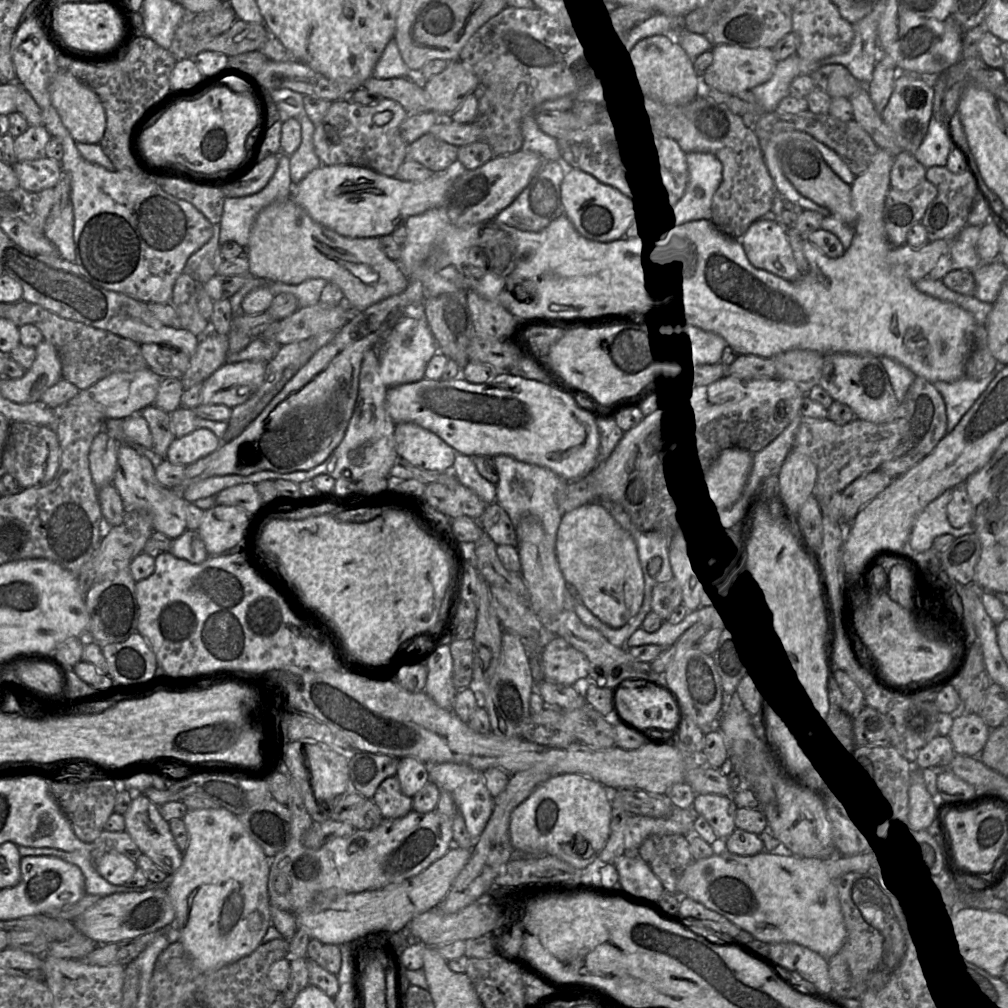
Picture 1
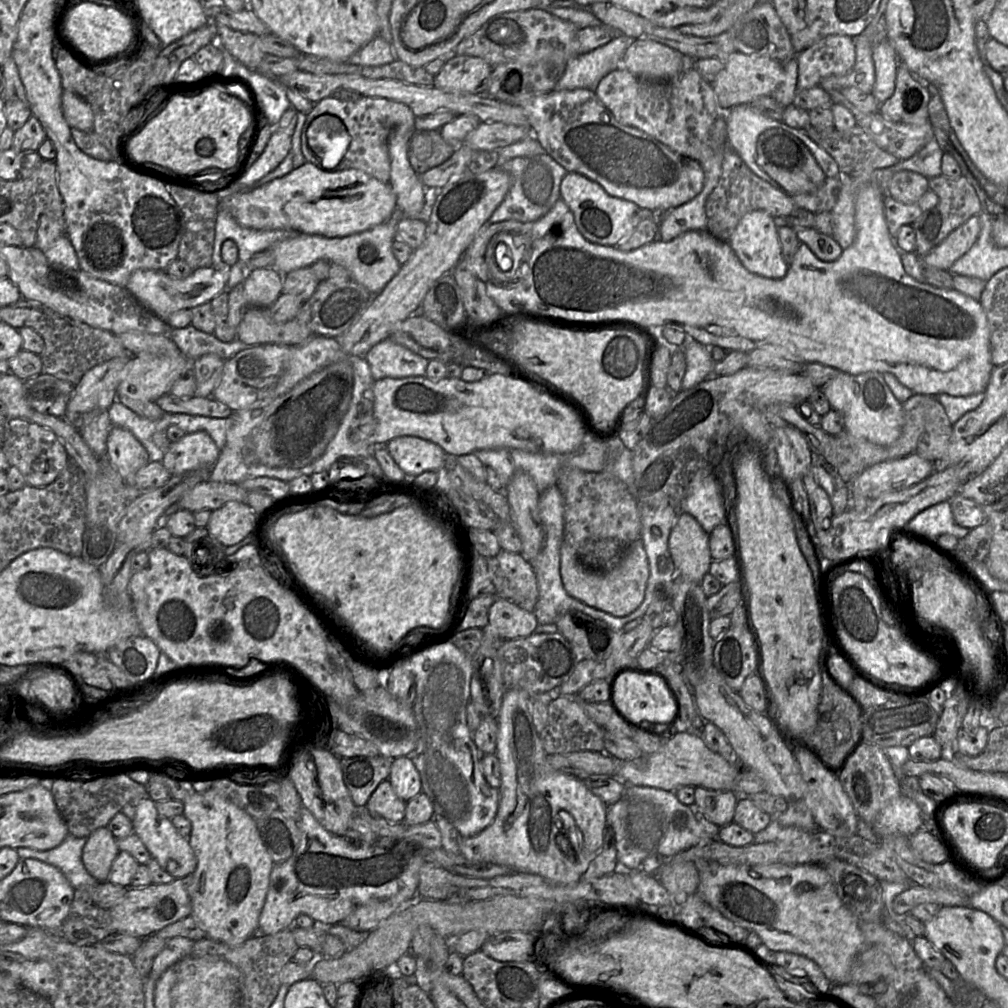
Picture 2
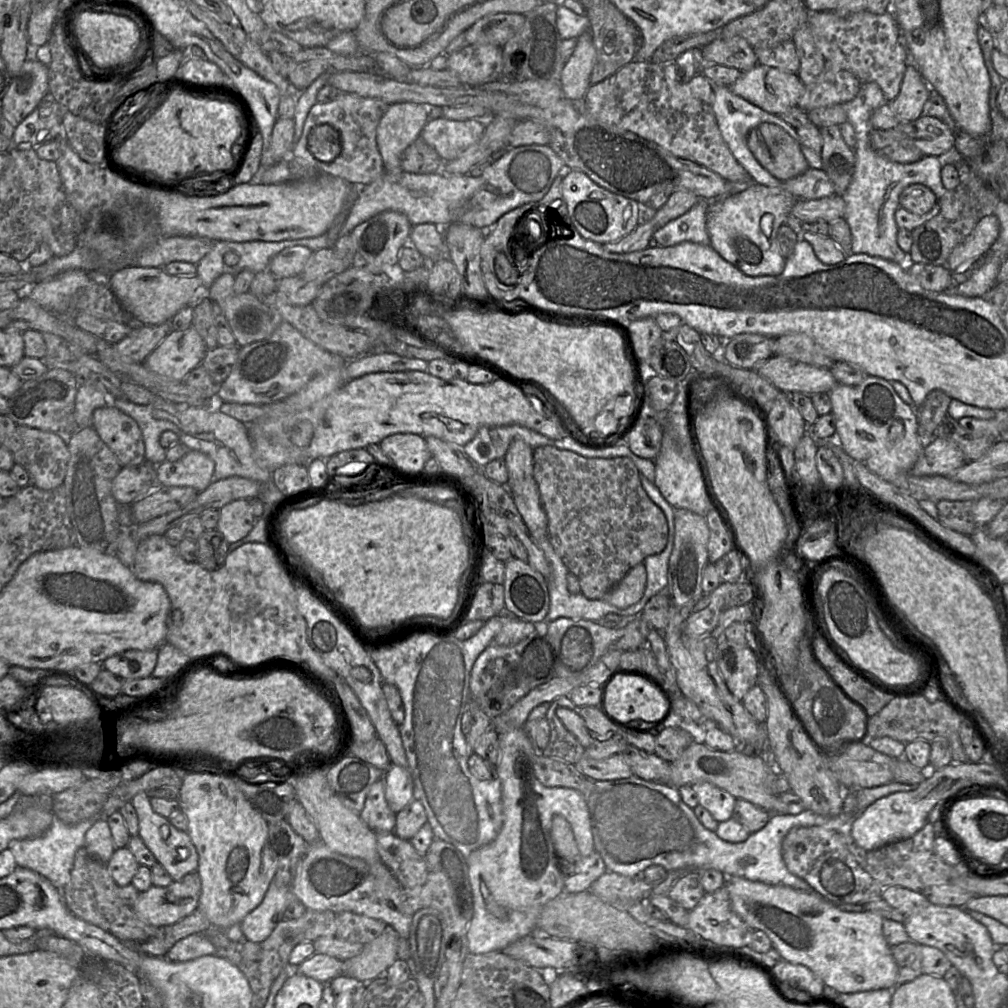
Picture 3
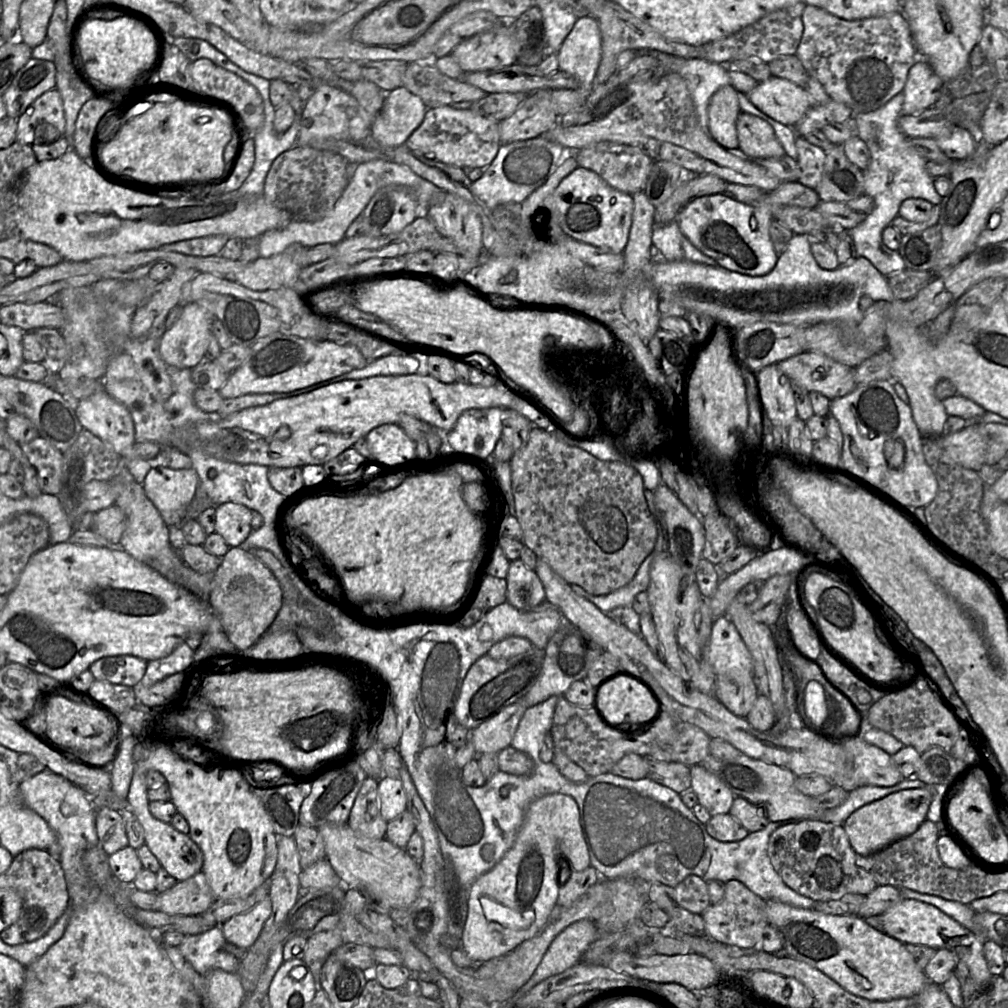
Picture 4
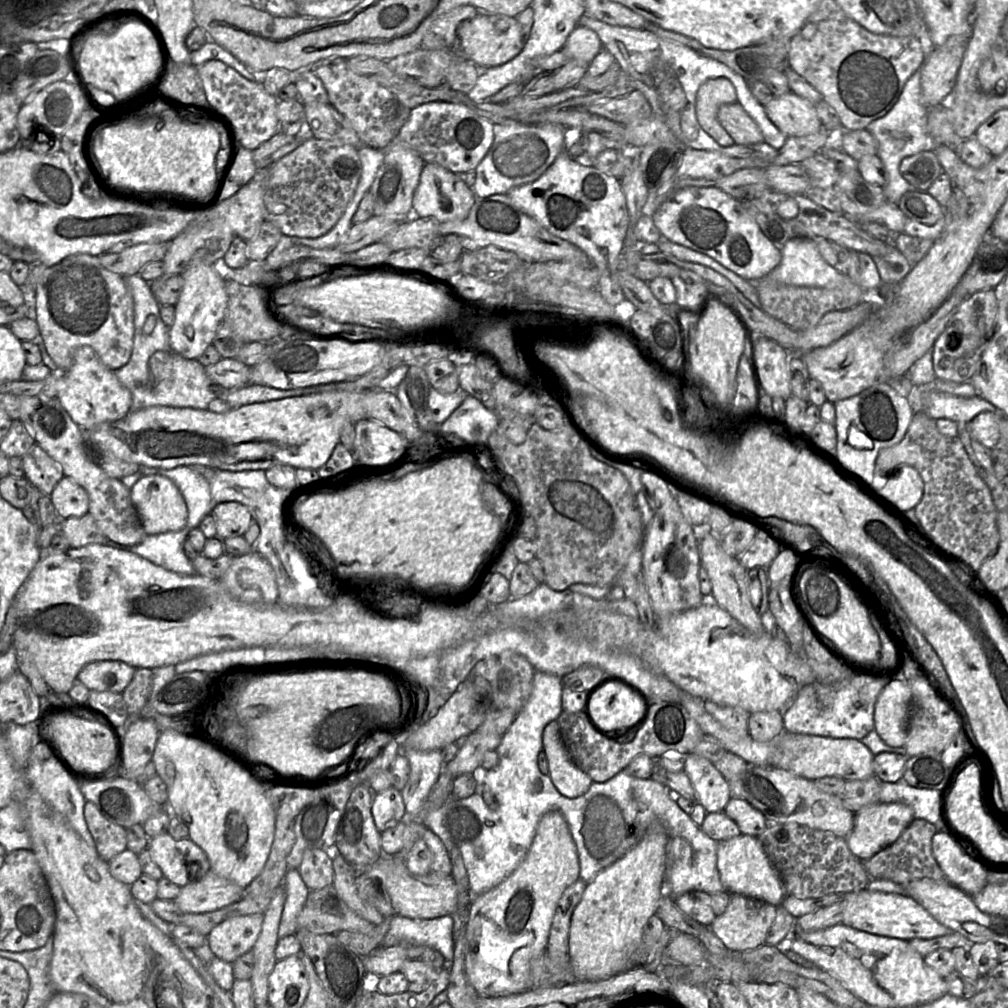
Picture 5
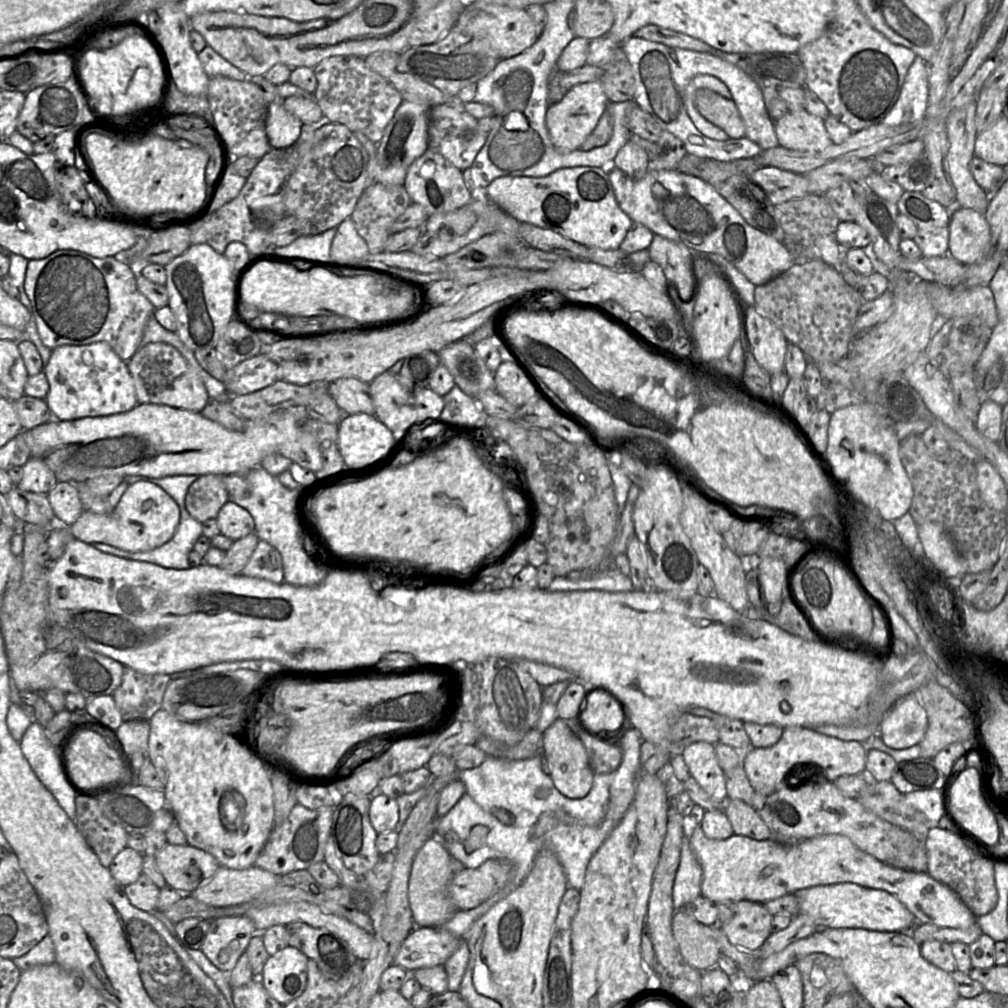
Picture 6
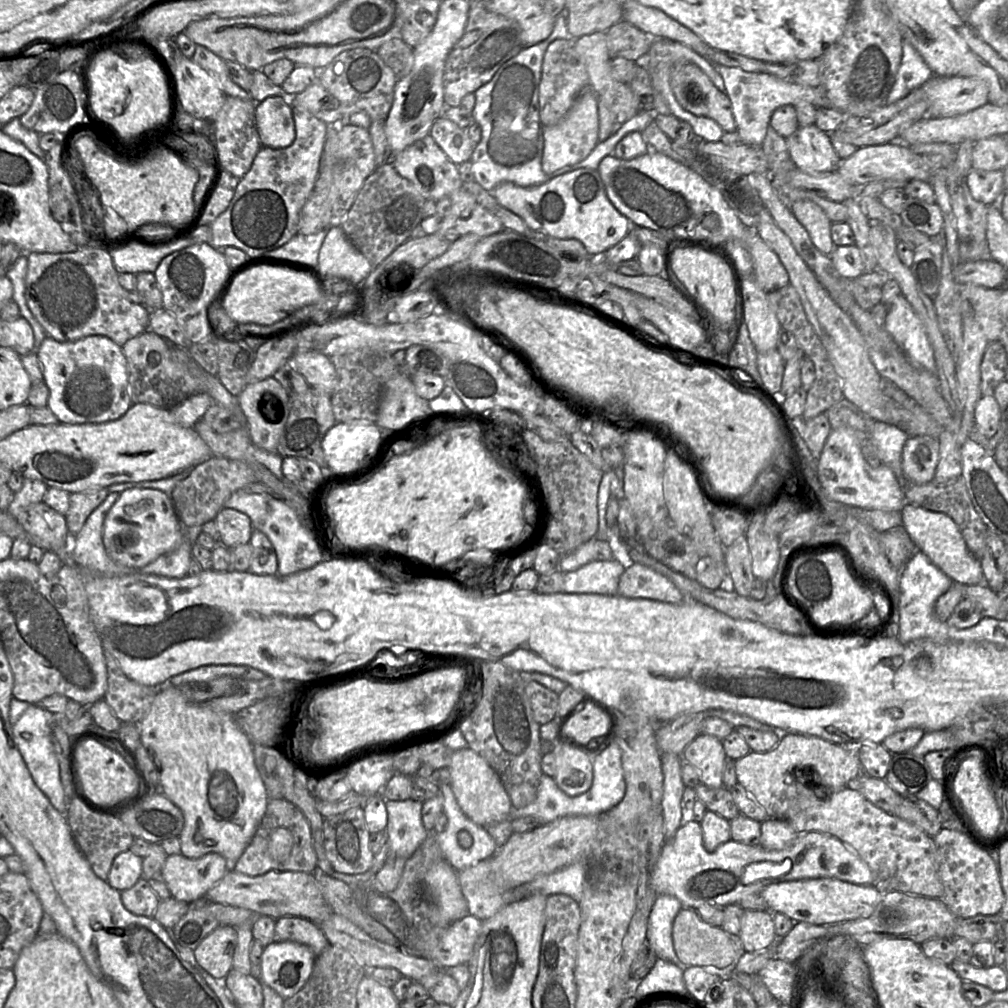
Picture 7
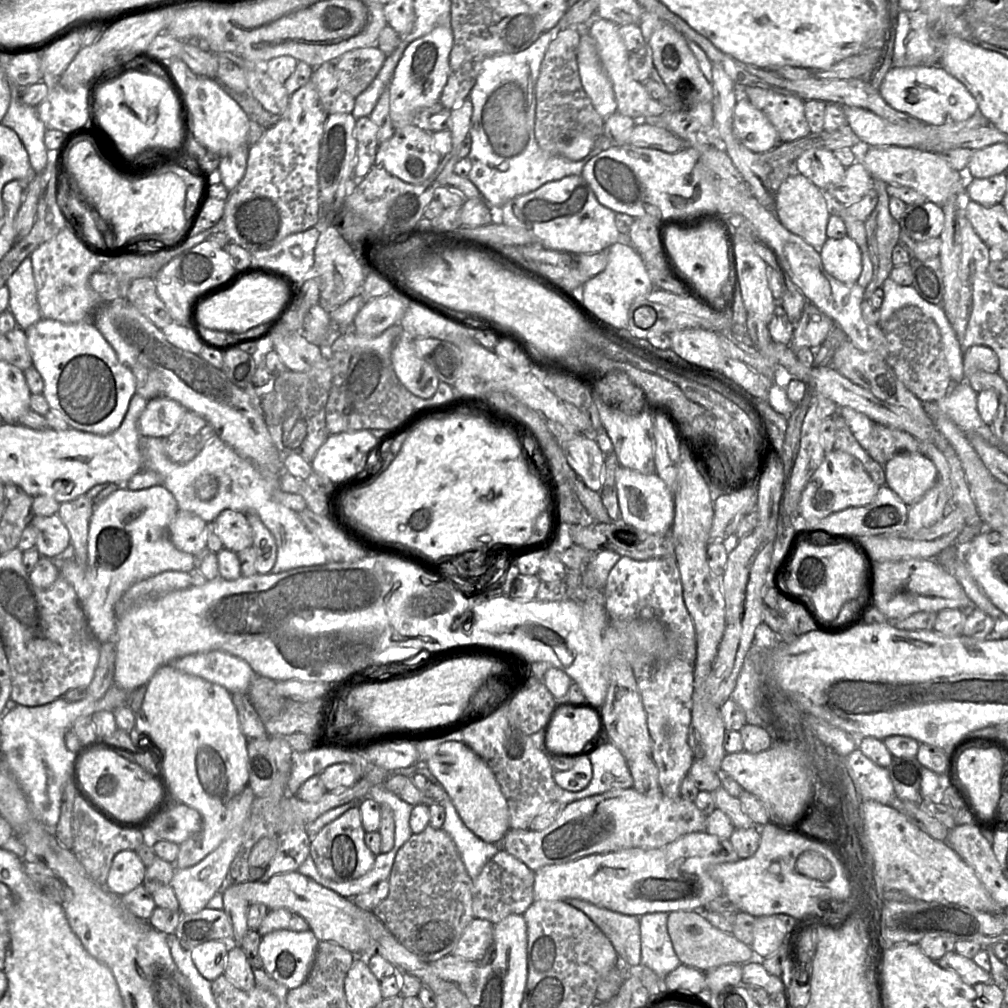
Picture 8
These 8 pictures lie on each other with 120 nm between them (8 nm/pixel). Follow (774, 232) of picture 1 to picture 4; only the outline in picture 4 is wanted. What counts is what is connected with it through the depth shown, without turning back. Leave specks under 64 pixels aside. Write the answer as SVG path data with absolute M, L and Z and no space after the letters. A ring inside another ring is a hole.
M783 182L777 189L765 192L759 200L752 204L740 202L724 193L695 198L680 210L676 220L682 233L691 243L705 255L713 258L719 266L749 276L761 276L772 271L780 257L777 255L769 235L770 224L775 219L775 210L786 205L816 208L820 201L816 189L809 188L799 182Z

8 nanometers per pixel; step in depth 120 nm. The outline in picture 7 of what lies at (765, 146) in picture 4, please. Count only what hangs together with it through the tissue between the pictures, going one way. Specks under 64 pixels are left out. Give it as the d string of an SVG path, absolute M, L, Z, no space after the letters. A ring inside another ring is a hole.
M674 63L670 70L670 86L683 109L713 119L724 132L736 132L737 125L729 97L696 64Z

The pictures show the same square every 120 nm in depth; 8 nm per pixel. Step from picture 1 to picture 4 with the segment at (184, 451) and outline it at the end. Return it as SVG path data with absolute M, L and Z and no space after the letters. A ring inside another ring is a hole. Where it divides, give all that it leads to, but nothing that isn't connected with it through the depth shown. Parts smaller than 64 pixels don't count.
M153 466L142 487L165 524L179 525L188 518L188 508L197 497L199 478L193 468L171 469Z

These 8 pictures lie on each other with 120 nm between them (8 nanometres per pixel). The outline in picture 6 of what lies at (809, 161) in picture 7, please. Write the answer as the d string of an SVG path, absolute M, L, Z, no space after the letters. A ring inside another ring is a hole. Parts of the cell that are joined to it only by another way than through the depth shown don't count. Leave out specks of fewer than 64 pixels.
M806 109L788 112L774 122L779 146L795 151L820 151L832 141L824 120L812 115Z

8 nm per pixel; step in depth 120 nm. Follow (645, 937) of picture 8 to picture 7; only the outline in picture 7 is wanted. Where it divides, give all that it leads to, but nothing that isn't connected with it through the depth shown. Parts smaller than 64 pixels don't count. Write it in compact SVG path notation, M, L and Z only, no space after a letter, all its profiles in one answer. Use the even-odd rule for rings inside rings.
M657 895L646 933L646 943L657 958L676 965L679 959L674 951L672 929L674 919L682 908L683 905L674 896Z

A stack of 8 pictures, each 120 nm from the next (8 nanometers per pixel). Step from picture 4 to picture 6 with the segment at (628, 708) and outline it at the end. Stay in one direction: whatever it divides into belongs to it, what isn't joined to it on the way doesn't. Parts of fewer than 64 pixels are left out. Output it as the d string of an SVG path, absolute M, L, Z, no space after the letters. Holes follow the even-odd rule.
M594 691L582 713L586 728L592 733L615 731L626 727L629 714L625 707L605 691Z

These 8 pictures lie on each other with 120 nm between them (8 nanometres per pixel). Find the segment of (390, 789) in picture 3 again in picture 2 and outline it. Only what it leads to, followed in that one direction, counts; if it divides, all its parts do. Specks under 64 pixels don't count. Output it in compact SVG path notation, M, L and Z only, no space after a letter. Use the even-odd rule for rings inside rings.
M400 756L391 760L388 780L396 795L407 802L422 792L420 774L408 756Z

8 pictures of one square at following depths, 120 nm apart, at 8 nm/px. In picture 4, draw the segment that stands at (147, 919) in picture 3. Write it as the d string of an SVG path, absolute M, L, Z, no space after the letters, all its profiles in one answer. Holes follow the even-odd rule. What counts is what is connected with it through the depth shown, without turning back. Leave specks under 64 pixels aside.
M202 871L184 881L177 881L170 889L157 893L157 897L158 910L169 915L203 914L215 901Z

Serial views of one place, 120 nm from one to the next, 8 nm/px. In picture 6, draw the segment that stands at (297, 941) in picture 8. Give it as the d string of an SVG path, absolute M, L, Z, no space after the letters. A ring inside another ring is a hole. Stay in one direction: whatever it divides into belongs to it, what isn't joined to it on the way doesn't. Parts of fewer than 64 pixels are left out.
M287 946L268 957L259 980L270 996L284 1006L305 991L308 961L300 950Z

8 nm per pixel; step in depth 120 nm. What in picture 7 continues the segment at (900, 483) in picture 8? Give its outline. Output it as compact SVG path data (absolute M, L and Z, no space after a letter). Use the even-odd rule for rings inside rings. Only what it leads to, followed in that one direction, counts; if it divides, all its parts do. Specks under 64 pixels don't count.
M915 436L907 440L902 451L902 471L913 483L930 482L939 462L938 439L931 436Z

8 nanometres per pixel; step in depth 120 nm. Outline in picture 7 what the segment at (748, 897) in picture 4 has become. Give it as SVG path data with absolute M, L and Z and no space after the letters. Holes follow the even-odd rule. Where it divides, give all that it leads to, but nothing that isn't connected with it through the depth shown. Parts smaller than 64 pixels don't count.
M744 910L739 938L746 952L762 950L776 943L778 937L773 913L769 910Z

